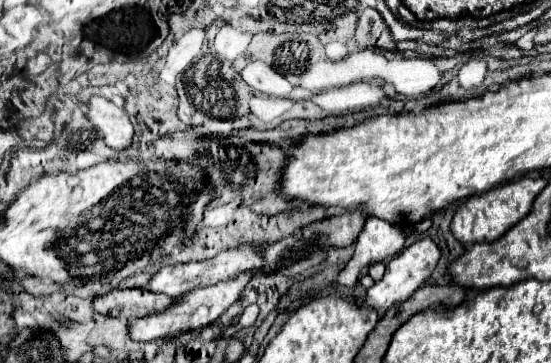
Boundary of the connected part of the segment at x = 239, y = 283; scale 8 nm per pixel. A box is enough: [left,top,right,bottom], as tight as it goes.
[128,272,254,342]

